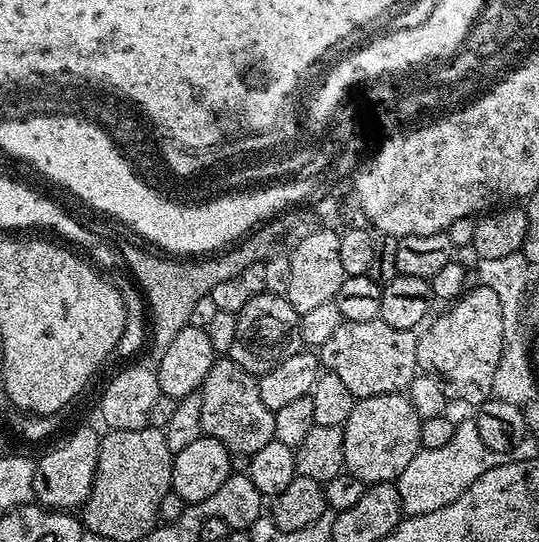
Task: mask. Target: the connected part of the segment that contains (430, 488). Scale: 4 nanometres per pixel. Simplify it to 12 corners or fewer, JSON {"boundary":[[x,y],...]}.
{"boundary":[[475,420],[421,449],[394,483],[408,517],[454,503],[507,466]]}

